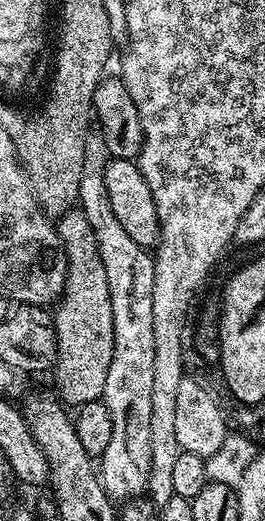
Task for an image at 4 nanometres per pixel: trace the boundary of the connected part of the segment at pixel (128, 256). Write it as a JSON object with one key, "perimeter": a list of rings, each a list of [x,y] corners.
{"perimeter":[[[95,134],[85,142],[83,177],[79,187],[78,207],[89,218],[101,262],[105,262],[105,278],[109,278],[109,298],[113,306],[113,362],[101,397],[113,422],[109,446],[98,457],[99,482],[115,502],[142,497],[149,482],[149,418],[153,415],[153,278],[155,257],[141,247],[117,222],[109,194],[105,190],[103,170],[108,162],[102,135]]]}

